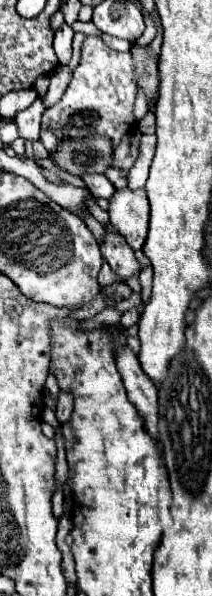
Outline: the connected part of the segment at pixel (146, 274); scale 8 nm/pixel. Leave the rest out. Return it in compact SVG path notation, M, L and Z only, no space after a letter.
M149 264L149 266L145 266L145 268L141 270L141 274L139 274L139 282L141 282L141 286L143 286L143 294L141 294L143 302L149 300L149 294L151 294L151 278L153 278L153 268L151 268L151 264Z

